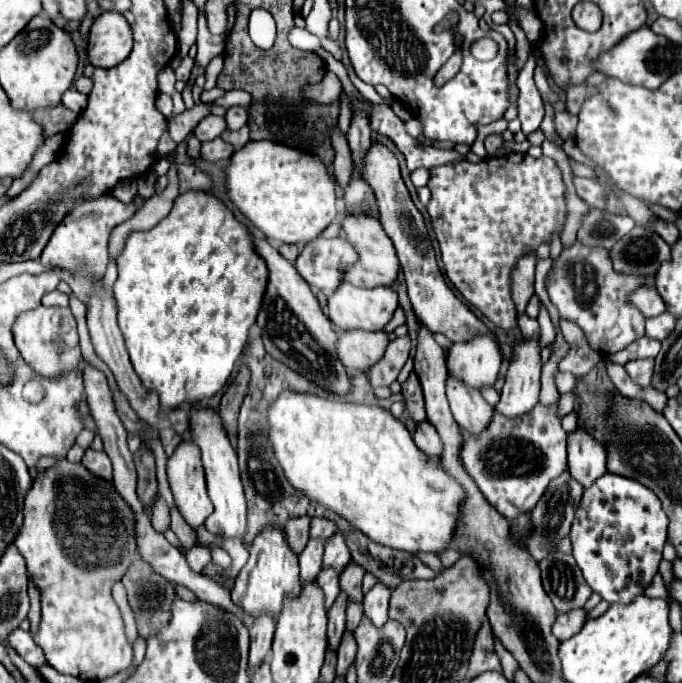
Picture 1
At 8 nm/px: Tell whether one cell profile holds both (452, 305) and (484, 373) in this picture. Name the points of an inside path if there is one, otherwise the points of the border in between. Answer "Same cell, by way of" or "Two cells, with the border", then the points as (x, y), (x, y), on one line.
Two cells, with the border (454, 343), (462, 343), (466, 340), (470, 340), (470, 338), (473, 338), (474, 336), (476, 336), (476, 334), (492, 334)

